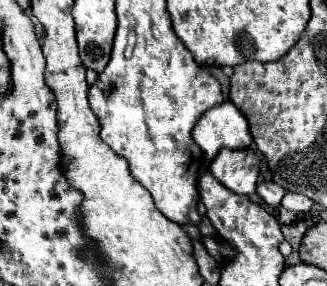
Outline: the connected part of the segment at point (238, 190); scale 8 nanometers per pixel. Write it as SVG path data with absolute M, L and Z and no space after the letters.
M222 150L210 164L210 174L234 194L248 196L256 192L260 162L254 150Z

